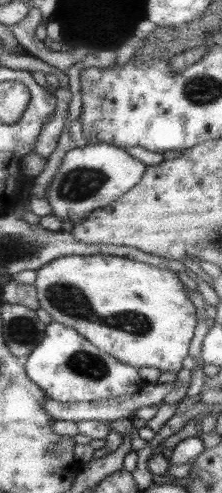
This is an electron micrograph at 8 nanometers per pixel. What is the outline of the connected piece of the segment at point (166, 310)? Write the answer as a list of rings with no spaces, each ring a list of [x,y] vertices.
[[[94,254],[87,256],[62,256],[45,264],[37,271],[36,281],[34,285],[37,287],[37,296],[40,307],[46,310],[55,322],[60,322],[65,326],[74,328],[82,337],[87,338],[89,342],[92,342],[96,347],[104,350],[107,354],[113,356],[118,361],[125,364],[134,366],[136,369],[140,369],[142,366],[151,366],[151,368],[159,368],[162,372],[175,372],[178,373],[183,368],[183,360],[188,356],[189,343],[193,338],[193,331],[197,325],[196,308],[193,302],[187,295],[187,287],[177,277],[177,274],[169,269],[157,268],[151,266],[149,263],[137,262],[136,260],[129,260],[122,256],[111,256],[106,254]]]

